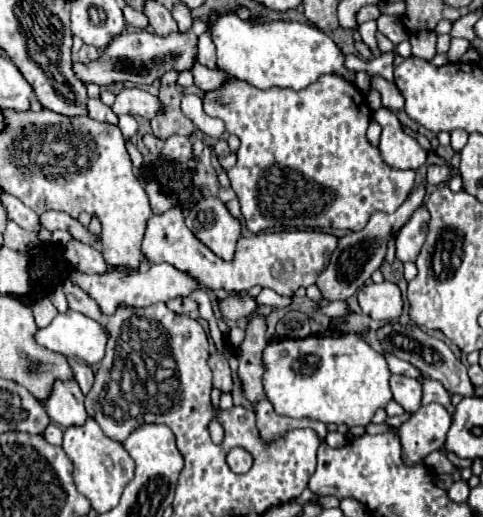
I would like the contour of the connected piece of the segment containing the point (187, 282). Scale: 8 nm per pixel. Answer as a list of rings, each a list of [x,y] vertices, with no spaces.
[[[156,263],[146,273],[128,273],[128,275],[118,271],[108,271],[104,275],[84,275],[80,271],[74,271],[70,279],[76,285],[80,285],[80,289],[84,289],[92,299],[96,299],[104,315],[112,315],[118,303],[130,305],[130,307],[146,307],[158,301],[166,303],[176,297],[188,297],[196,289],[206,289],[206,287],[200,287],[200,283],[196,283],[196,279],[192,279],[190,275],[184,275],[184,271],[176,271],[176,267],[172,267],[170,263]]]

